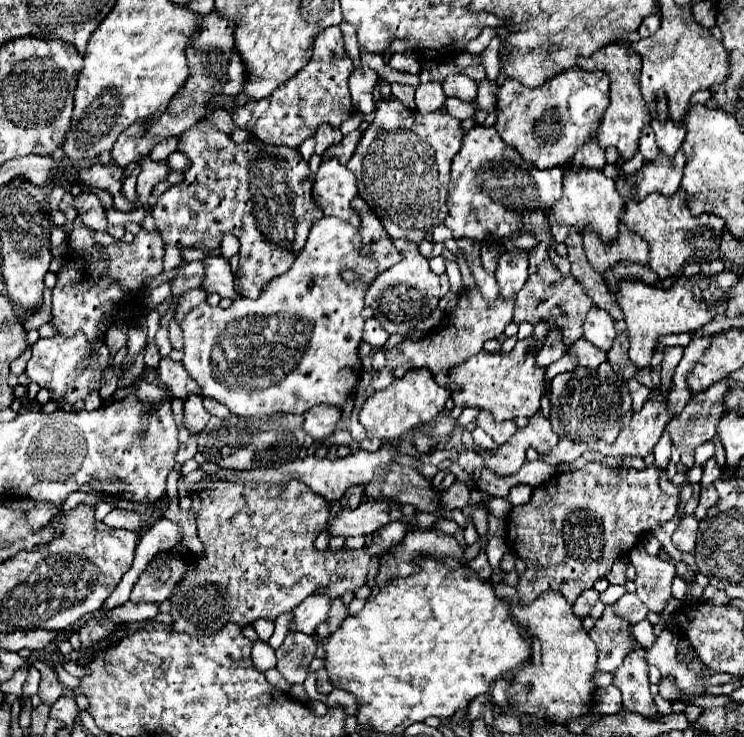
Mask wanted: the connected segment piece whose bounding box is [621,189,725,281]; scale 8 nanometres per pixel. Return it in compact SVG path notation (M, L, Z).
M679 189L673 197L663 197L661 193L653 193L645 197L645 201L635 203L629 201L627 209L621 217L621 221L639 237L643 237L649 243L649 267L657 273L657 277L663 281L667 277L673 277L681 271L681 267L689 261L705 263L719 257L719 245L725 223L719 217L713 217L711 213L703 213L699 217L693 217L689 213L689 207L685 207L685 191Z

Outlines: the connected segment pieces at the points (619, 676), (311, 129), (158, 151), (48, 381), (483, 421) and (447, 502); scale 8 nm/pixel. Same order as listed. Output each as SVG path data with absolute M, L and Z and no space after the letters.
M637 643L631 647L621 667L613 671L613 685L623 693L623 707L635 711L643 717L655 717L657 705L649 691L649 671L647 671L647 653Z
M327 27L313 43L313 56L301 73L293 75L285 85L277 87L269 97L261 101L247 101L245 105L233 105L229 109L237 127L249 129L255 139L269 145L287 145L297 149L305 139L313 137L321 123L329 123L337 129L351 117L349 75L353 73L353 61L343 49L339 27Z
M167 137L167 139L161 139L155 147L153 147L153 151L151 151L151 159L153 161L165 161L171 153L175 153L177 151L177 145L179 145L179 137Z
M75 333L73 337L55 335L51 339L39 339L31 347L33 355L27 363L27 377L39 387L51 393L51 401L63 411L93 411L103 405L99 389L103 385L103 371L111 365L111 355L103 339L95 341L95 347L87 341L85 333Z
M481 411L481 413L479 413L477 425L479 425L487 435L491 435L491 439L493 439L497 445L505 443L505 441L517 431L515 421L495 421L489 411Z
M455 481L447 491L441 491L439 499L445 509L463 509L469 501L469 489L463 481Z

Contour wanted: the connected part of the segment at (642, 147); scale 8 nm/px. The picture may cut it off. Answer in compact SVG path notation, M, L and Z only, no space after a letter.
M647 125L639 137L639 153L643 155L645 161L653 161L659 153L659 147L655 143L655 135L653 135L653 129L651 125Z

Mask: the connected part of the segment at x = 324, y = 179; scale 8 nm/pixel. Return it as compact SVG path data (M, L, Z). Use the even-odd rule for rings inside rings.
M325 159L315 175L313 197L325 215L349 221L353 215L351 201L357 197L357 181L337 159Z

